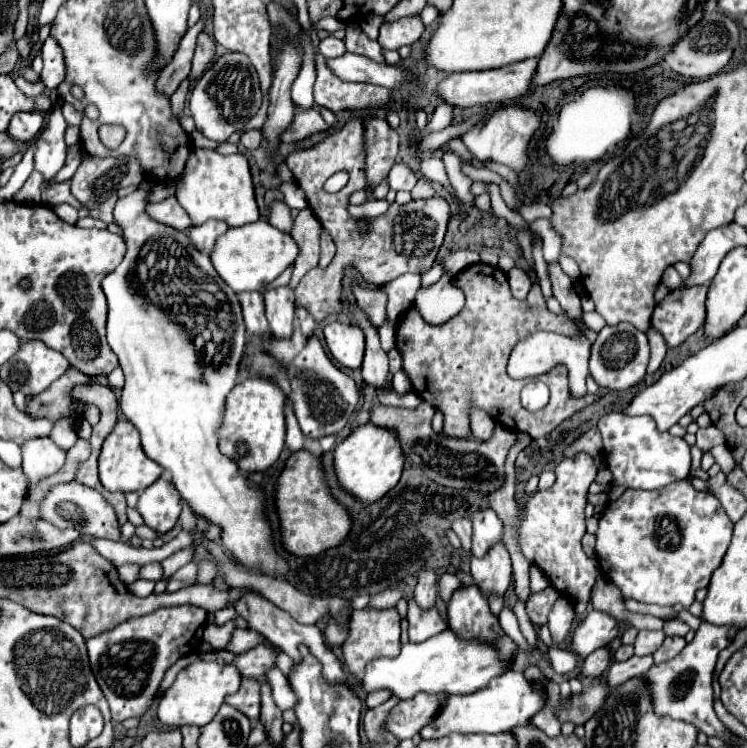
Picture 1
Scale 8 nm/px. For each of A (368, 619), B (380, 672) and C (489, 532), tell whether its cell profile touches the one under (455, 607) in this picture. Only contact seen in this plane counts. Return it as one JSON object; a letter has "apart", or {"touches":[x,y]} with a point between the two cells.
{"A":"apart","B":{"touches":[481,638]},"C":"apart"}

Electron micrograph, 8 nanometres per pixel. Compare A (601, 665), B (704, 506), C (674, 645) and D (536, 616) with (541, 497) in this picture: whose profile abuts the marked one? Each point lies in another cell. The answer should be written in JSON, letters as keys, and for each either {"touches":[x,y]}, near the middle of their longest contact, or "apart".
{"A":"apart","B":{"touches":[598,565]},"C":"apart","D":{"touches":[555,589]}}

